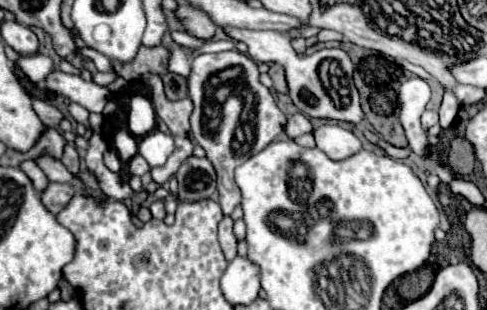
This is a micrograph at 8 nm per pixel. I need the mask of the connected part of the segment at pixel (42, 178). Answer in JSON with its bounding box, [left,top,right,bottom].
[20,161,48,191]

